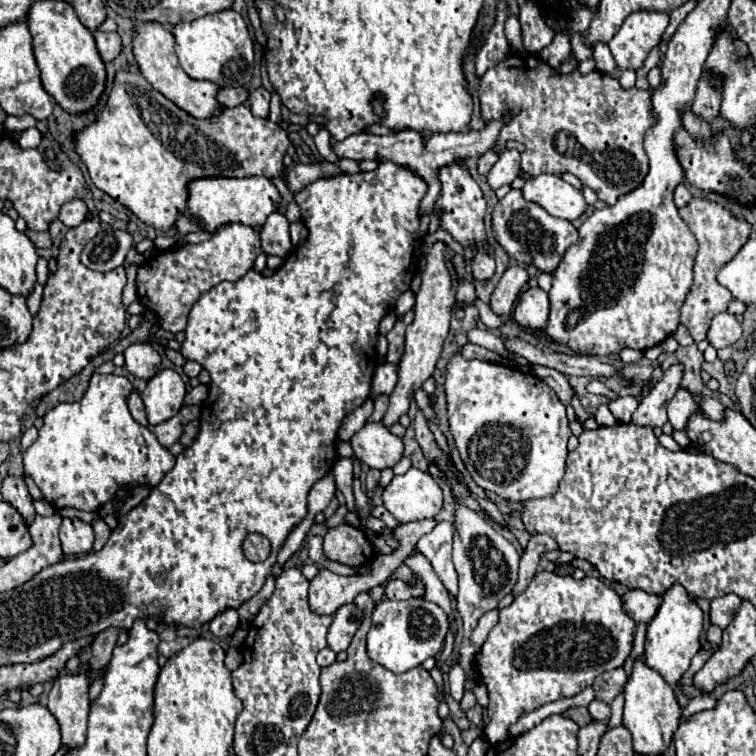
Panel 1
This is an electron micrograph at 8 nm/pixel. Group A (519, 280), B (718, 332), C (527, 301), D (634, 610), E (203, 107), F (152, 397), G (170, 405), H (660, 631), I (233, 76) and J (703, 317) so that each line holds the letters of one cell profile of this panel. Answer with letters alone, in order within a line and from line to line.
A
B
C
D
E
F G
H
I
J

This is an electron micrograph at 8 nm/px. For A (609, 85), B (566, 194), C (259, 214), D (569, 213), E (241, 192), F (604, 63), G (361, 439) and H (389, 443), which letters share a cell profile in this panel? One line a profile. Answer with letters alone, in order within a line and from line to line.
A
B D
C E
F
G H

